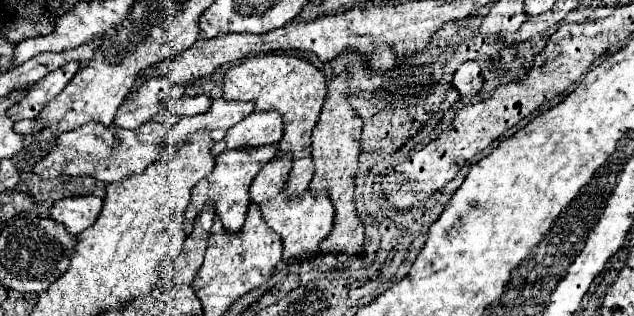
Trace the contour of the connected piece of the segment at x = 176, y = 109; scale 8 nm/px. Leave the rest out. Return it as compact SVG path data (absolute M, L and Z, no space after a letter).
M182 96L178 100L166 100L164 106L176 116L196 116L208 110L210 98L208 96Z

